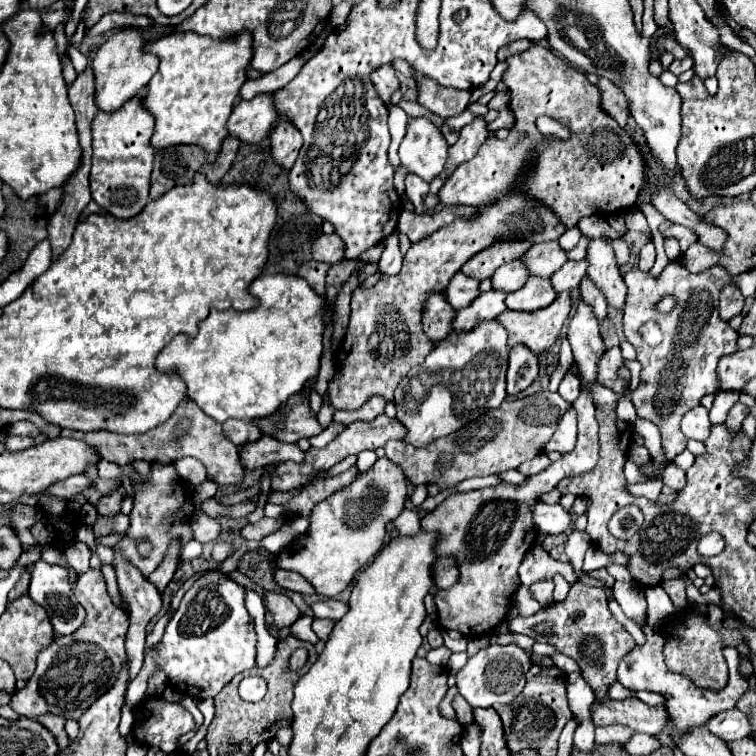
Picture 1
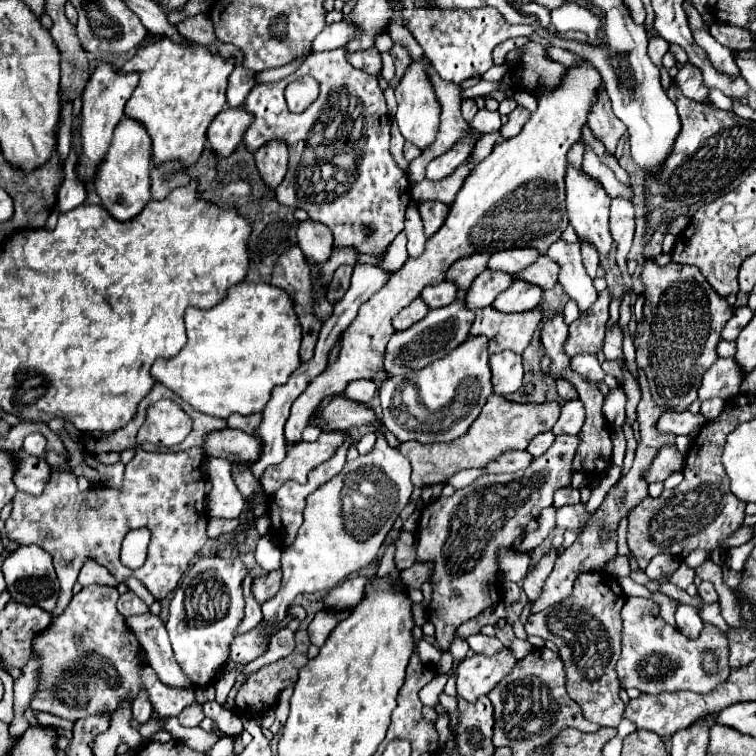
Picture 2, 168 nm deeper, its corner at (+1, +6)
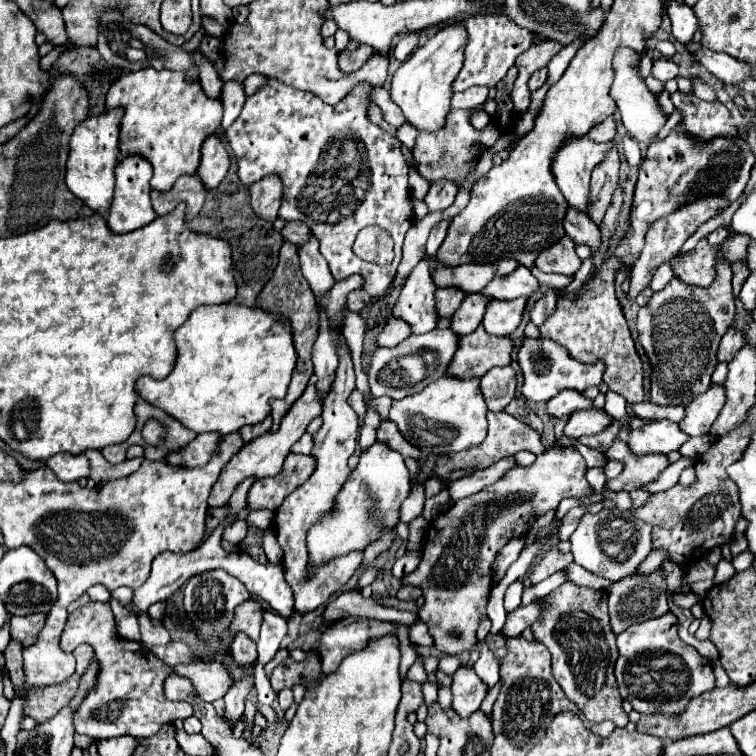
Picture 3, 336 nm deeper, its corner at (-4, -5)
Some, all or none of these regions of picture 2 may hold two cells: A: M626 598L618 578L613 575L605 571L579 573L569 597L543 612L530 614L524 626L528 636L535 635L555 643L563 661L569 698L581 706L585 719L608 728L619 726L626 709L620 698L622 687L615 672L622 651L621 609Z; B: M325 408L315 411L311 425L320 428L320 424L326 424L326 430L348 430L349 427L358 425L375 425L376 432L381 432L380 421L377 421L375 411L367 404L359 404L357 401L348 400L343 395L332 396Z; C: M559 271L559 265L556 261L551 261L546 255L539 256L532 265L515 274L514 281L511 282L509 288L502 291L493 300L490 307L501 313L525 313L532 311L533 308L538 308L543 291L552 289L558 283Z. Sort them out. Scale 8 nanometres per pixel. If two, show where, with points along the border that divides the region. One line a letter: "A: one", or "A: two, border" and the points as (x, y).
A: one
B: one
C: two, border (514, 278), (536, 284), (543, 290)

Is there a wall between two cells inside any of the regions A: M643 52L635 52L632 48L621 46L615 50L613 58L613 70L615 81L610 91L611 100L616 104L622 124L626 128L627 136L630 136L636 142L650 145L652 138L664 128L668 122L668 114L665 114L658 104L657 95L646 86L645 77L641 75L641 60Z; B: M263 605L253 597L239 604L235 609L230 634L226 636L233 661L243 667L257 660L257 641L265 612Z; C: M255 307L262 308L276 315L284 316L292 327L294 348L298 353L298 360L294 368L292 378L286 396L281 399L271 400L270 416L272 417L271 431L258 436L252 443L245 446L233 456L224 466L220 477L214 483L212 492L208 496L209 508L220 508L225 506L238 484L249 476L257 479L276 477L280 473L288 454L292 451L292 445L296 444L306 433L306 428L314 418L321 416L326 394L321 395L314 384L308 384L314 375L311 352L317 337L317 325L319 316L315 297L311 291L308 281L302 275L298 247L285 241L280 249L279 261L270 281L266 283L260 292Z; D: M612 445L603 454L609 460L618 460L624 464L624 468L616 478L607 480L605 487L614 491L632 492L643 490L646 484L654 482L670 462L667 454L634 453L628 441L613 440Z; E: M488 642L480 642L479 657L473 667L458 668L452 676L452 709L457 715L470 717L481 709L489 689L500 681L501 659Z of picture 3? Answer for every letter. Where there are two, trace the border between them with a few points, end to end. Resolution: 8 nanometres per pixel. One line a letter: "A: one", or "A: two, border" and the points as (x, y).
A: one
B: two, border (256, 641), (240, 630), (231, 638), (228, 644)
C: two, border (308, 384), (302, 394), (283, 414), (277, 430), (271, 431)
D: one
E: two, border (473, 667), (475, 673), (487, 685), (488, 689)

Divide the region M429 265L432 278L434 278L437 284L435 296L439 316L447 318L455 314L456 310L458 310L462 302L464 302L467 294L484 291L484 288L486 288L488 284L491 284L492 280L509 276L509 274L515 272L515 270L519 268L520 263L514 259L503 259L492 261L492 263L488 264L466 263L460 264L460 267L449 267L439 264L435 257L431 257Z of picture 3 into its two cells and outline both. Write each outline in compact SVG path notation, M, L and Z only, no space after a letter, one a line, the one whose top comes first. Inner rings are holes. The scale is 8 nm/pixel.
M431 257L429 265L437 287L455 286L467 295L484 291L494 279L509 276L519 268L520 263L514 259L503 259L488 264L466 263L460 264L460 267L449 267Z
M455 286L437 287L436 307L442 318L452 317L466 298L466 292Z

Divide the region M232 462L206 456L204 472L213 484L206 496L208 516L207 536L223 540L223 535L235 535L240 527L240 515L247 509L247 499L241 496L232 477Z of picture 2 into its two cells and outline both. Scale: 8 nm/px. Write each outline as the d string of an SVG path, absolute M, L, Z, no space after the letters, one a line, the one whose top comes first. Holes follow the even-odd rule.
M206 456L204 472L213 484L206 496L207 516L216 518L239 518L247 509L247 499L241 496L232 477L232 462Z
M208 518L207 536L212 539L223 540L223 535L230 537L235 535L236 529L240 527L239 518Z

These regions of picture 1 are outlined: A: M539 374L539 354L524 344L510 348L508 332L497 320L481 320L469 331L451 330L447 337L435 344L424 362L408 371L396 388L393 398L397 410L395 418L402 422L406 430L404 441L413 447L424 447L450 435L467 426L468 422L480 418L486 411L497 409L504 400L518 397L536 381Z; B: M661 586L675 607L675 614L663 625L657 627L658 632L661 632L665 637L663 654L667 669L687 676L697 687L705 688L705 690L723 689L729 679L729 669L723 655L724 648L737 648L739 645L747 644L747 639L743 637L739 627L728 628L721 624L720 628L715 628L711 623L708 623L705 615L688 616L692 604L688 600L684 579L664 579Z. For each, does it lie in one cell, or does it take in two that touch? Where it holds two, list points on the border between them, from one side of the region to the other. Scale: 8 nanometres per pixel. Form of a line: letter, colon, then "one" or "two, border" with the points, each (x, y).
A: two, border (511, 348), (508, 353), (505, 375), (505, 391), (509, 397)
B: one

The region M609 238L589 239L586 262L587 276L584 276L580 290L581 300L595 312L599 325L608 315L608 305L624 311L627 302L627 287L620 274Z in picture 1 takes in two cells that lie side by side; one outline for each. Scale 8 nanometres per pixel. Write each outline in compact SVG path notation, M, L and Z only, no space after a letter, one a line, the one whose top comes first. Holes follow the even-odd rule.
M609 238L589 239L586 262L587 276L595 283L597 290L606 298L607 305L624 311L627 302L627 287L620 274Z
M584 276L579 288L582 291L581 300L591 307L592 311L595 312L596 321L602 325L608 315L608 305L604 294L597 290L595 283L592 283L588 276Z

